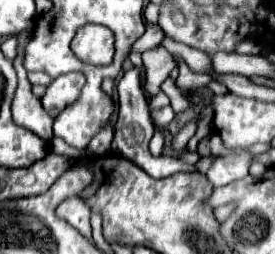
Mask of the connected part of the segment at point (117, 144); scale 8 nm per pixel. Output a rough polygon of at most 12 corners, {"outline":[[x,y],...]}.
{"outline":[[140,69],[118,83],[120,111],[112,149],[152,177],[198,171],[148,151],[154,125]]}

